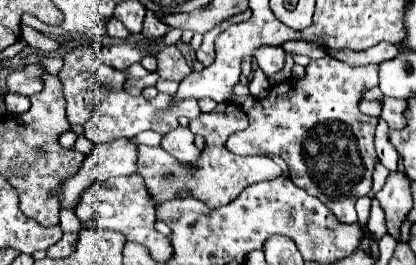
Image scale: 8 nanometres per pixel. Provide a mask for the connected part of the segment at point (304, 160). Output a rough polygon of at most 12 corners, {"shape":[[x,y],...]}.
{"shape":[[331,56],[257,98],[235,154],[281,156],[341,222],[371,192],[379,64]]}

